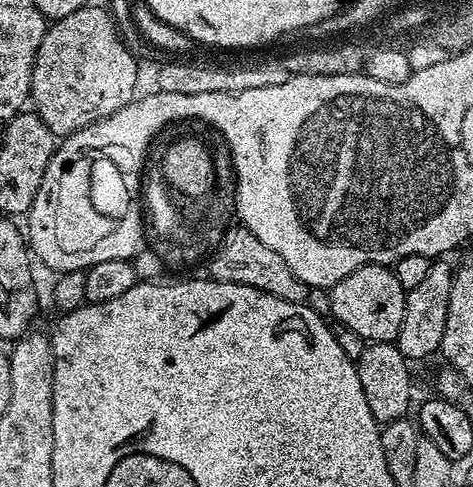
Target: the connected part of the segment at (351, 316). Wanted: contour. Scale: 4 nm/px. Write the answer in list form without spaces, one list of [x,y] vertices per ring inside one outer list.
[[[365,265],[340,279],[328,291],[330,313],[337,324],[355,332],[366,343],[397,342],[400,323],[404,323],[404,303],[408,290],[400,287],[393,268],[384,265]]]

